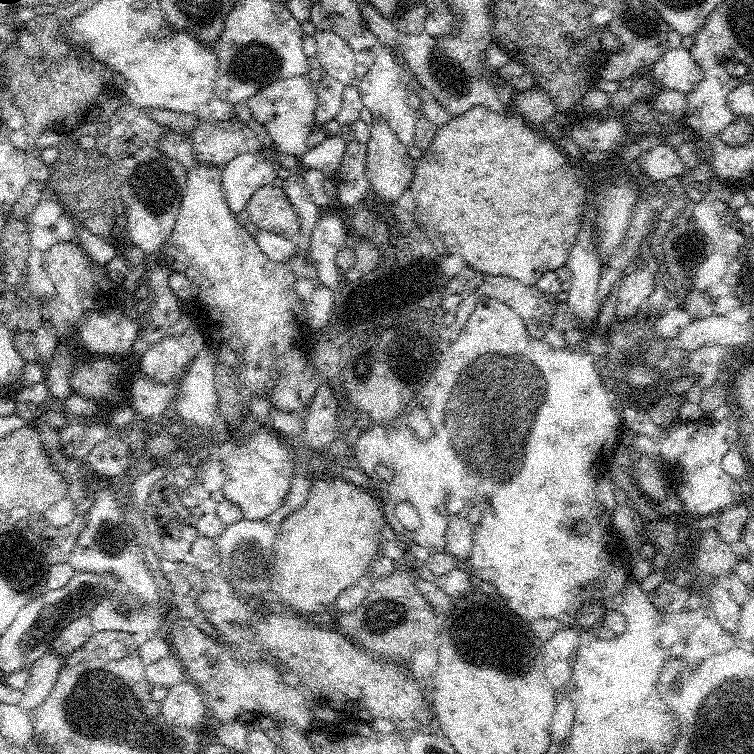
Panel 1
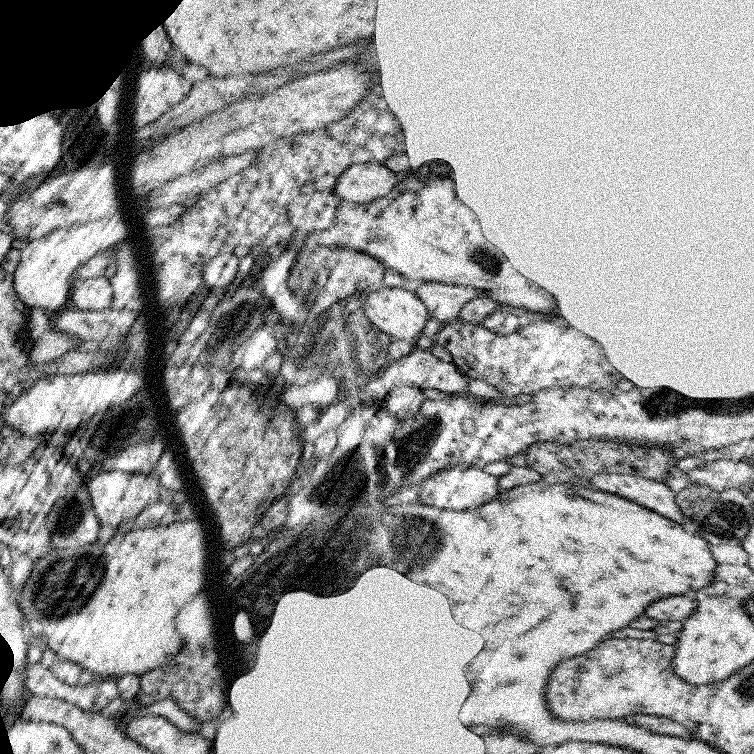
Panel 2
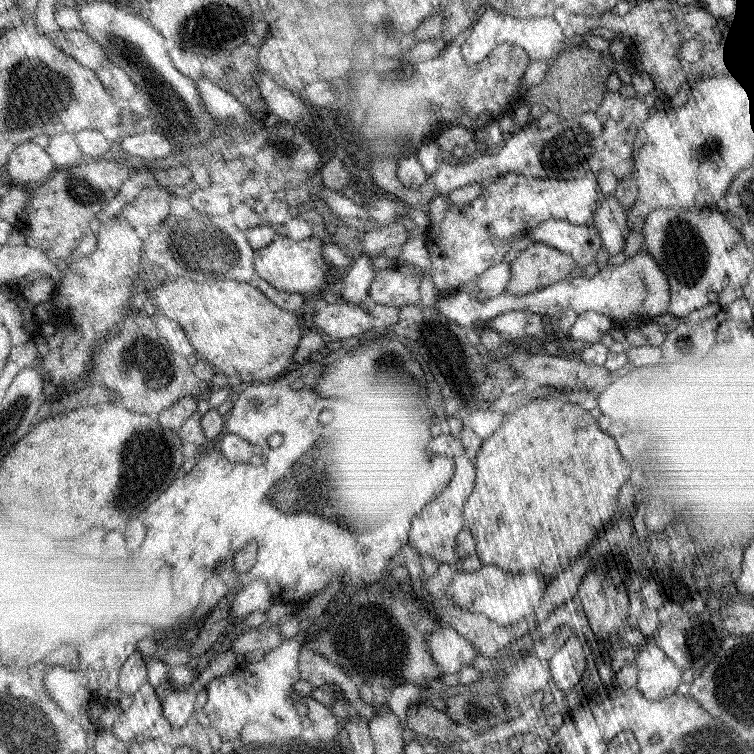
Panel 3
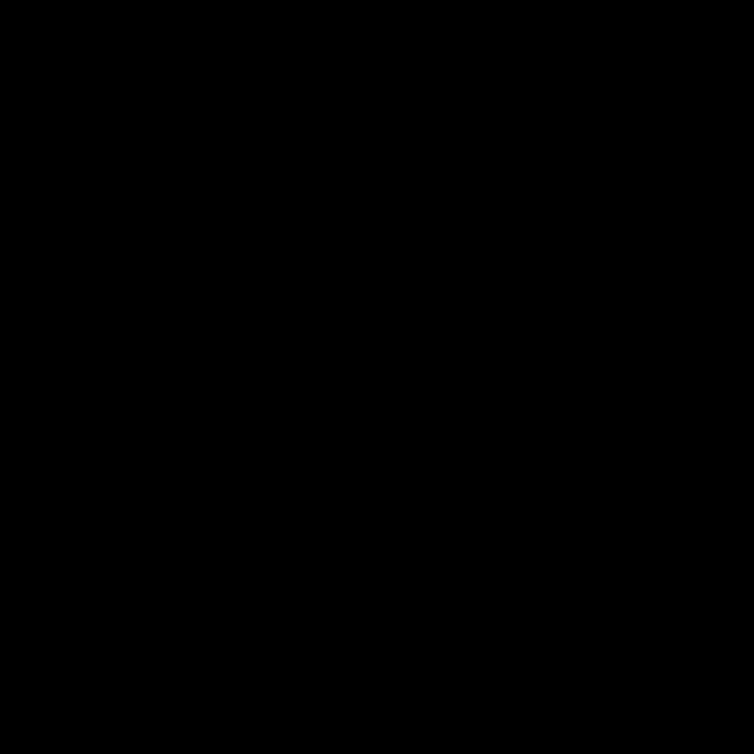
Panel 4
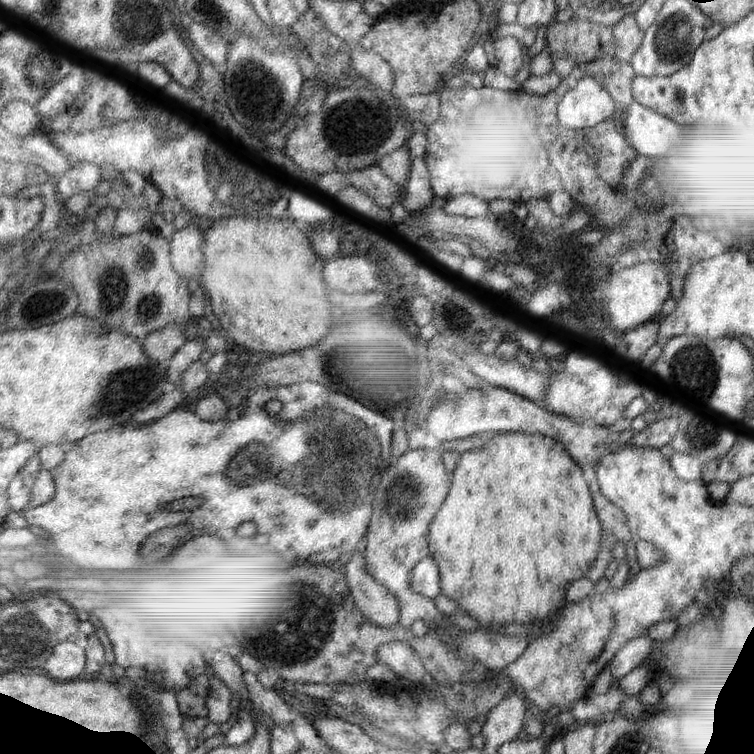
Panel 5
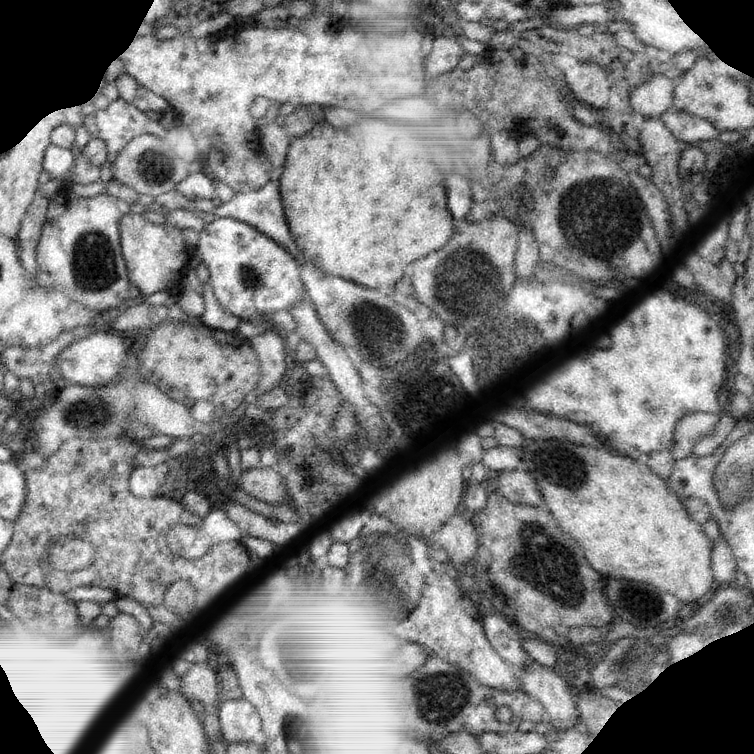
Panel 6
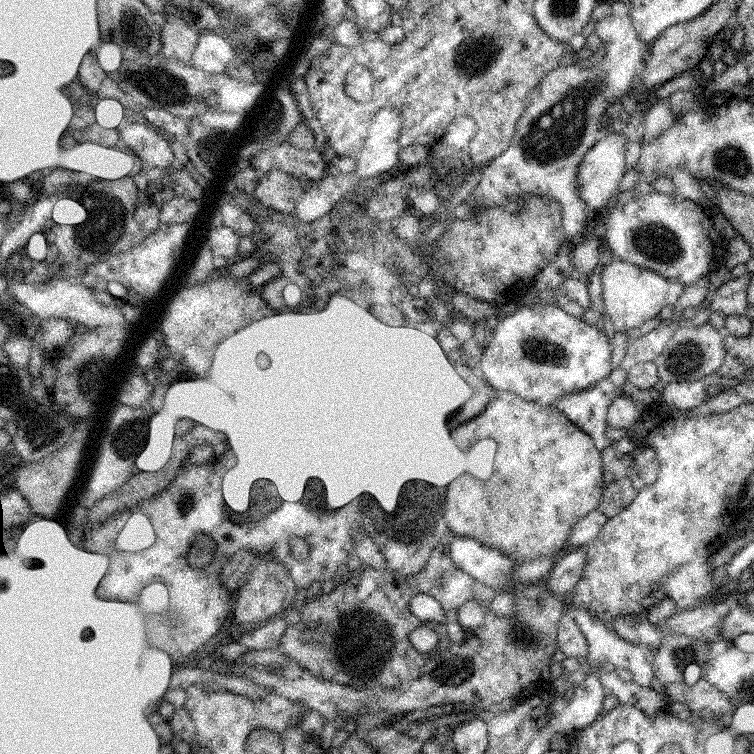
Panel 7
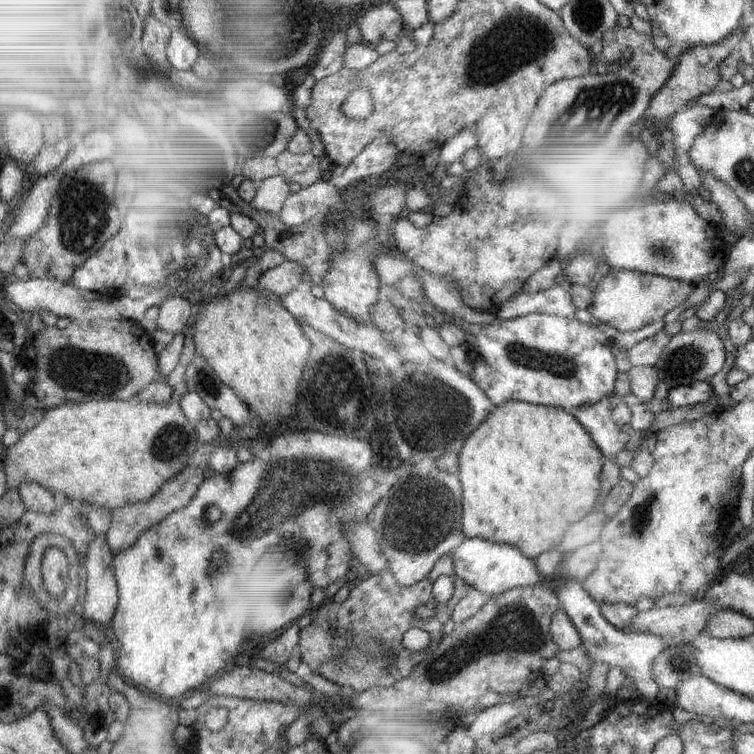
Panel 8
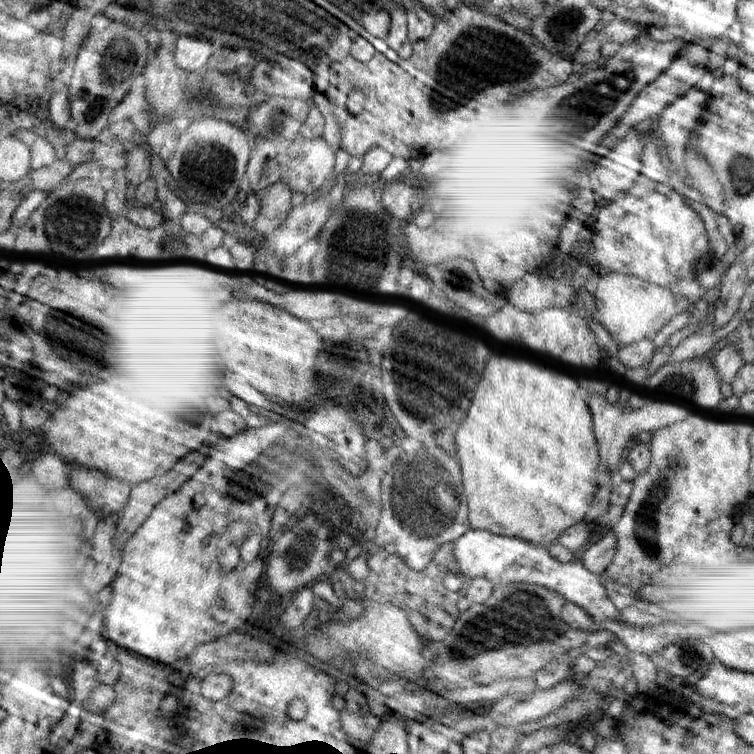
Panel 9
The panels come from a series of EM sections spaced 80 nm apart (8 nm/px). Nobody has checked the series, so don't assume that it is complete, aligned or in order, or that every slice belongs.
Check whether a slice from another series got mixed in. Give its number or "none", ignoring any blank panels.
2

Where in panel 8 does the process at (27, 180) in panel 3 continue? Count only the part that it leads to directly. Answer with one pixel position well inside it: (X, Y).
(23, 135)

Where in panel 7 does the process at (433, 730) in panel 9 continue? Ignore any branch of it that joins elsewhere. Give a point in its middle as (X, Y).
(390, 744)

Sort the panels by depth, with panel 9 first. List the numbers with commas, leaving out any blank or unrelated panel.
9, 8, 7, 6, 5, 3, 1

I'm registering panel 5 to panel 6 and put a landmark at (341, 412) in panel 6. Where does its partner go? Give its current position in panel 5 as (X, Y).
(439, 321)

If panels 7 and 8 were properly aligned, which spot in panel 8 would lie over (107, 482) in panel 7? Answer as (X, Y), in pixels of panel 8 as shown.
(138, 486)

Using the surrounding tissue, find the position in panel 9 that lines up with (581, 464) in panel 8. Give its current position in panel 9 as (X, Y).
(583, 459)

